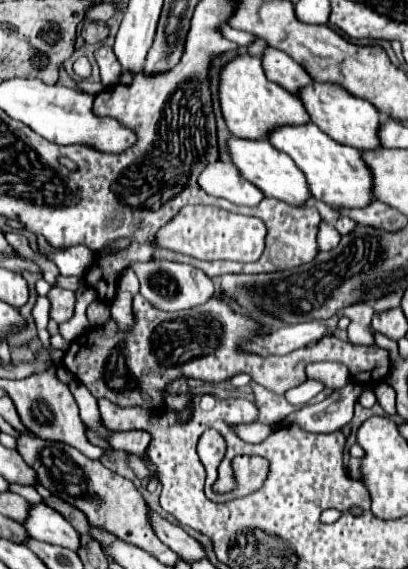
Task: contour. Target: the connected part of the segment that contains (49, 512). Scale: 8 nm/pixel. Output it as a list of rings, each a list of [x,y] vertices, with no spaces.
[[[45,503],[41,505],[31,505],[29,517],[25,521],[25,529],[29,531],[31,537],[39,541],[47,541],[51,545],[63,545],[67,549],[79,551],[79,533],[51,507]]]

